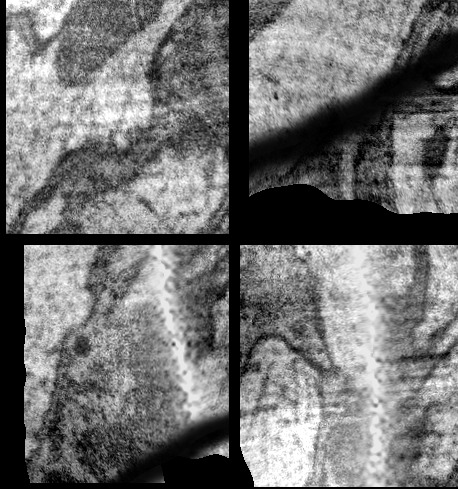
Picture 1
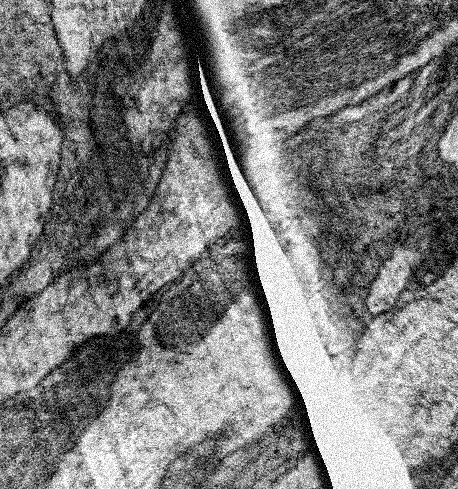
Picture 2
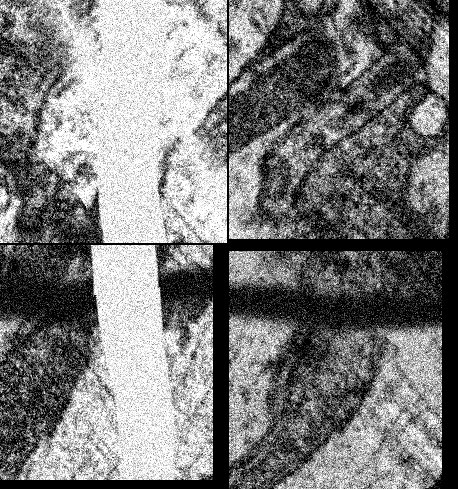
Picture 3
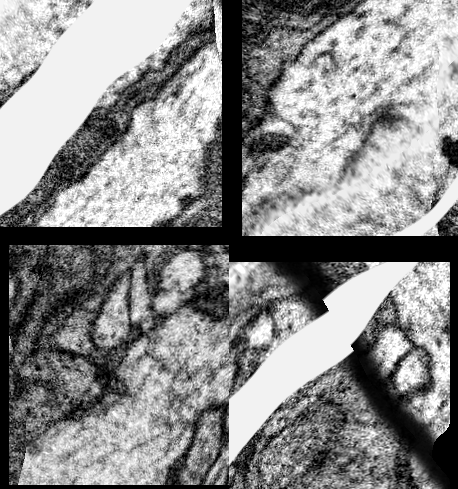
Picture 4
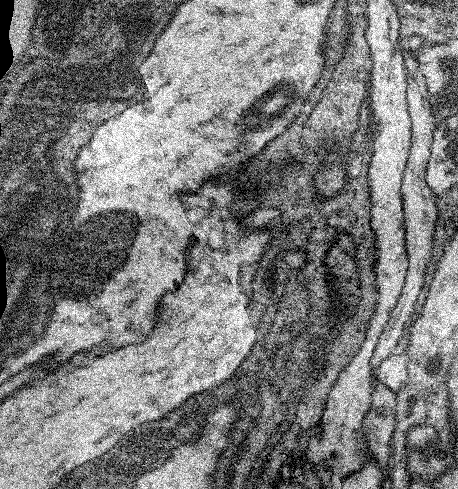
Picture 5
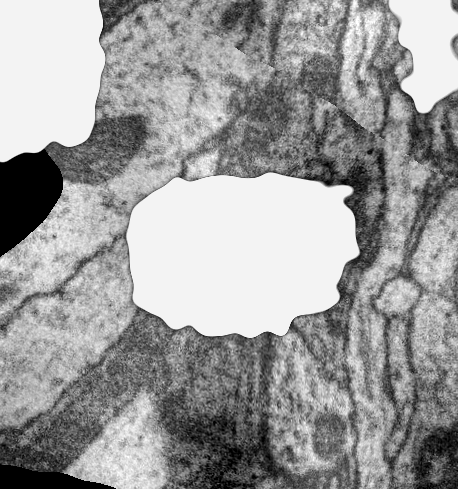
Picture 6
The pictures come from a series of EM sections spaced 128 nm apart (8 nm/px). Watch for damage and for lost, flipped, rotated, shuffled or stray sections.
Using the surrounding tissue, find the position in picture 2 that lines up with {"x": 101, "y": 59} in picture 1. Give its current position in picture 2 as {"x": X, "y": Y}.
{"x": 286, "y": 103}

